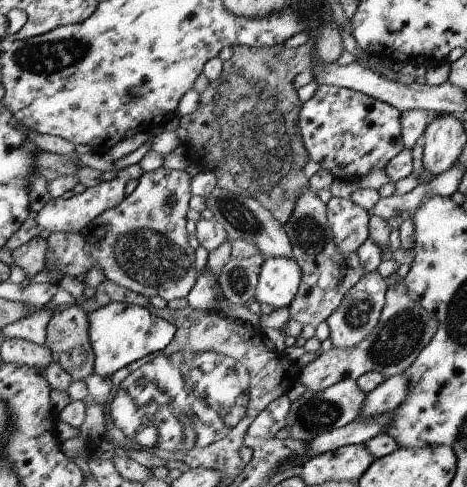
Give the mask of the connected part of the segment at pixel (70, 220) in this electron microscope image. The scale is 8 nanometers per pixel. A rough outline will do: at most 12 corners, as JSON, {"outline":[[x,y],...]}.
{"outline":[[143,171],[116,177],[69,199],[50,198],[34,216],[40,229],[80,231],[118,205]]}

